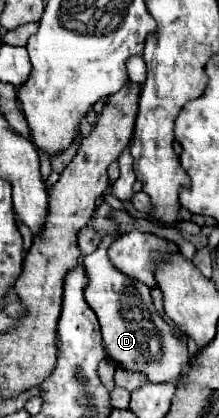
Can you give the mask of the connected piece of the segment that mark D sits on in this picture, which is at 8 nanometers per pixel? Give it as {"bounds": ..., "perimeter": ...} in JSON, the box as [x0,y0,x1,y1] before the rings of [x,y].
{"bounds":[83,204,189,384],"perimeter":[[[101,204],[93,216],[93,224],[99,232],[103,232],[103,240],[93,254],[83,258],[89,278],[89,284],[85,288],[85,300],[99,318],[105,352],[119,368],[127,372],[141,372],[151,384],[173,382],[181,376],[183,366],[189,362],[187,344],[175,334],[175,330],[167,322],[163,322],[163,318],[153,306],[149,288],[143,282],[137,282],[113,268],[107,256],[107,248],[117,238],[117,234],[111,232],[111,228],[115,228],[115,222],[109,218],[111,210],[113,208],[109,204]]]}

